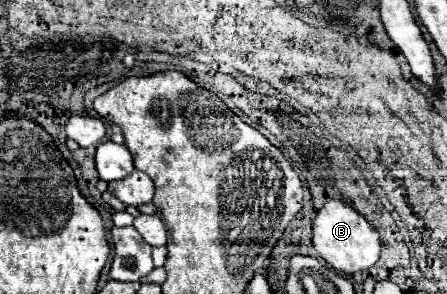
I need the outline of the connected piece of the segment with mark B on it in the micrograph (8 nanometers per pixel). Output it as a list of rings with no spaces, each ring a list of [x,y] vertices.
[[[328,201],[312,223],[312,245],[316,253],[334,267],[340,275],[354,275],[370,269],[380,257],[380,235],[370,227],[370,223],[342,201]]]

